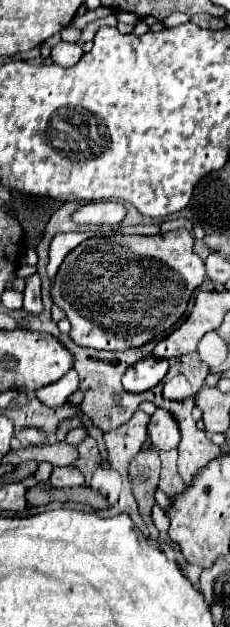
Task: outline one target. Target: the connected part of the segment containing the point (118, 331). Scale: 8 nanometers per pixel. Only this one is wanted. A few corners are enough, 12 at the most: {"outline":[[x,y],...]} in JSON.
{"outline":[[188,230],[94,236],[50,290],[70,338],[128,350],[204,282]]}

